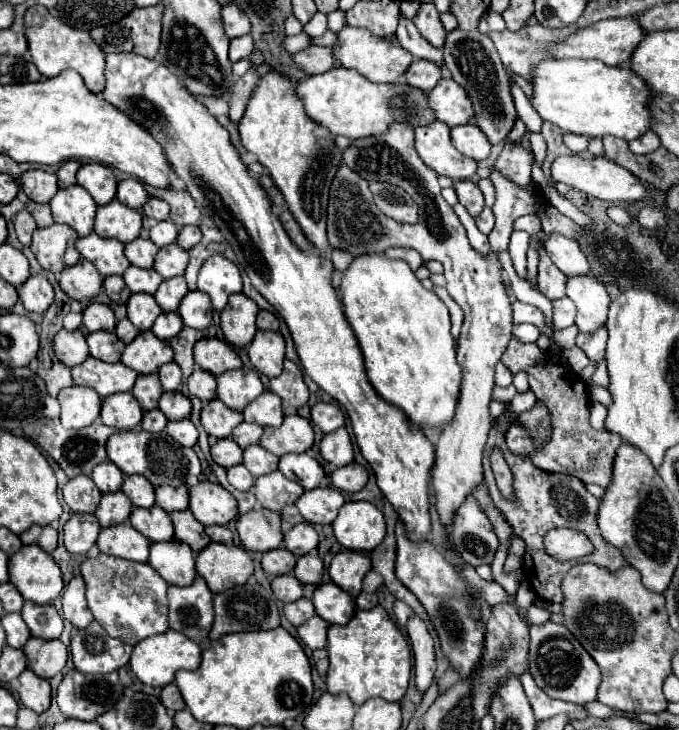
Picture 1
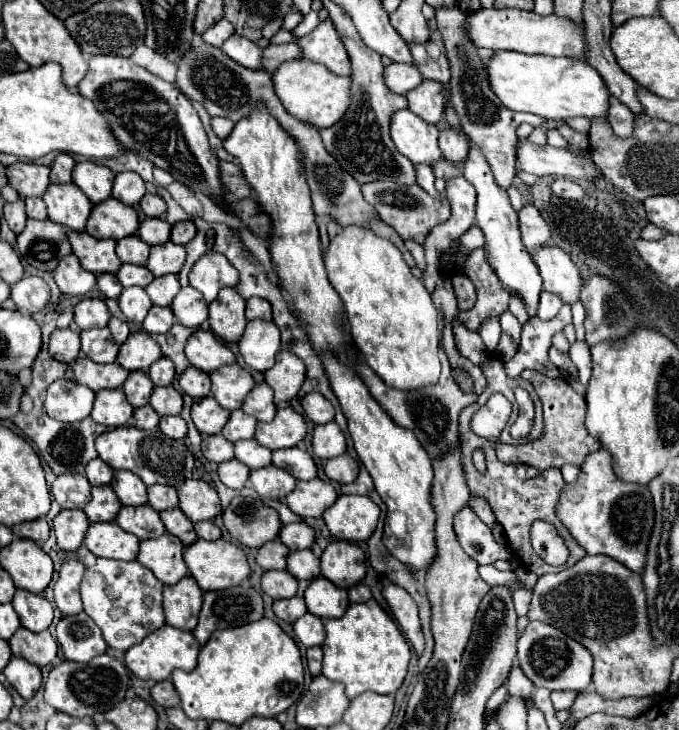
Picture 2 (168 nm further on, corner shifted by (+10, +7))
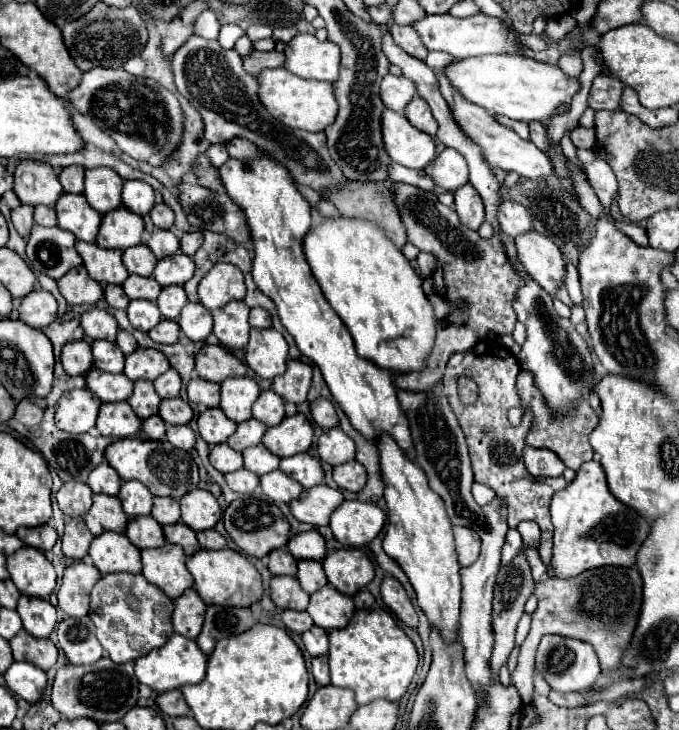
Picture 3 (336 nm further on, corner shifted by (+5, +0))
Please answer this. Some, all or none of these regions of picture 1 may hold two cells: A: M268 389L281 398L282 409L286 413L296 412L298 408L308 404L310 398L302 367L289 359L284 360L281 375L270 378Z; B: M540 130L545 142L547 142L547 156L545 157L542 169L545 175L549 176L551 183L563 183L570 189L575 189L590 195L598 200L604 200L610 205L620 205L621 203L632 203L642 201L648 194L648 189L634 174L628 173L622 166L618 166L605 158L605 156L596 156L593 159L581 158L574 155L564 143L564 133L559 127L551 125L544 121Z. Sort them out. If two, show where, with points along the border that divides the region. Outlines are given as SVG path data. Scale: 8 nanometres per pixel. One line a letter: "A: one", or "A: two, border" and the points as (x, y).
A: one
B: two, border (573, 155), (563, 154), (557, 156), (550, 163), (549, 175)

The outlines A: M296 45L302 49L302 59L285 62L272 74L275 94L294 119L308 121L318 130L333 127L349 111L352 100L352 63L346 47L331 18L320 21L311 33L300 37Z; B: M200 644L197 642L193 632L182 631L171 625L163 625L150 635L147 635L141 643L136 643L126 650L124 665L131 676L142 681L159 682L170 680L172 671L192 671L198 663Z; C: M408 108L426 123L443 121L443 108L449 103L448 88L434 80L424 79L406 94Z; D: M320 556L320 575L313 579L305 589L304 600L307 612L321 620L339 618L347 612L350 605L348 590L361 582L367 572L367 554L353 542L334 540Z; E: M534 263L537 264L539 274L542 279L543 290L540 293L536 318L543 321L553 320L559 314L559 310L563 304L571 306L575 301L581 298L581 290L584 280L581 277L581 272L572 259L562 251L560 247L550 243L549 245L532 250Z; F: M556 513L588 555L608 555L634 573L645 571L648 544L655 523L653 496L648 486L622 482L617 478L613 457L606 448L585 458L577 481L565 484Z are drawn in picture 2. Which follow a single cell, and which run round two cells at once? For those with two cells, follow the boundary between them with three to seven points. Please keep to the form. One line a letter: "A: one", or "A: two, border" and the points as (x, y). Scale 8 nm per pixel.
A: two, border (302, 58), (308, 58), (321, 63), (336, 74), (349, 76)
B: one
C: one
D: two, border (320, 574), (337, 586), (347, 590)
E: two, border (543, 290), (552, 291), (564, 303)
F: one

